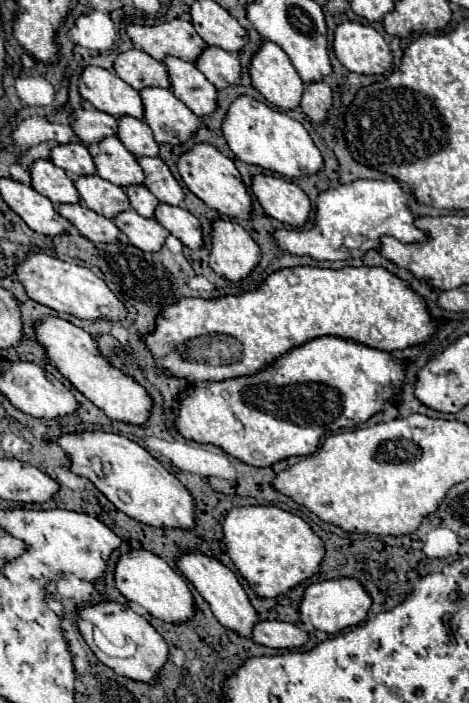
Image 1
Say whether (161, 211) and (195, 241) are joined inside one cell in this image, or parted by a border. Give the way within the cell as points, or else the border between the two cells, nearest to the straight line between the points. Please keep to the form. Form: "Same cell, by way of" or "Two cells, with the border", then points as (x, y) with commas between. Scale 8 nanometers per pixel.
Same cell, by way of (177, 223)

